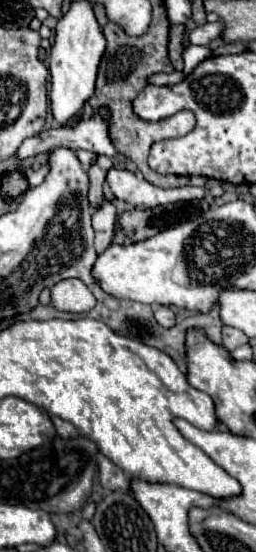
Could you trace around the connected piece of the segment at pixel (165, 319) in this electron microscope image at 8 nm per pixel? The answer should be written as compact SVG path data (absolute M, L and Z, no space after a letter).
M155 304L155 306L153 306L153 312L155 312L155 318L157 318L157 322L159 322L161 326L171 328L171 326L175 324L175 314L173 314L173 310L171 310L171 308Z

